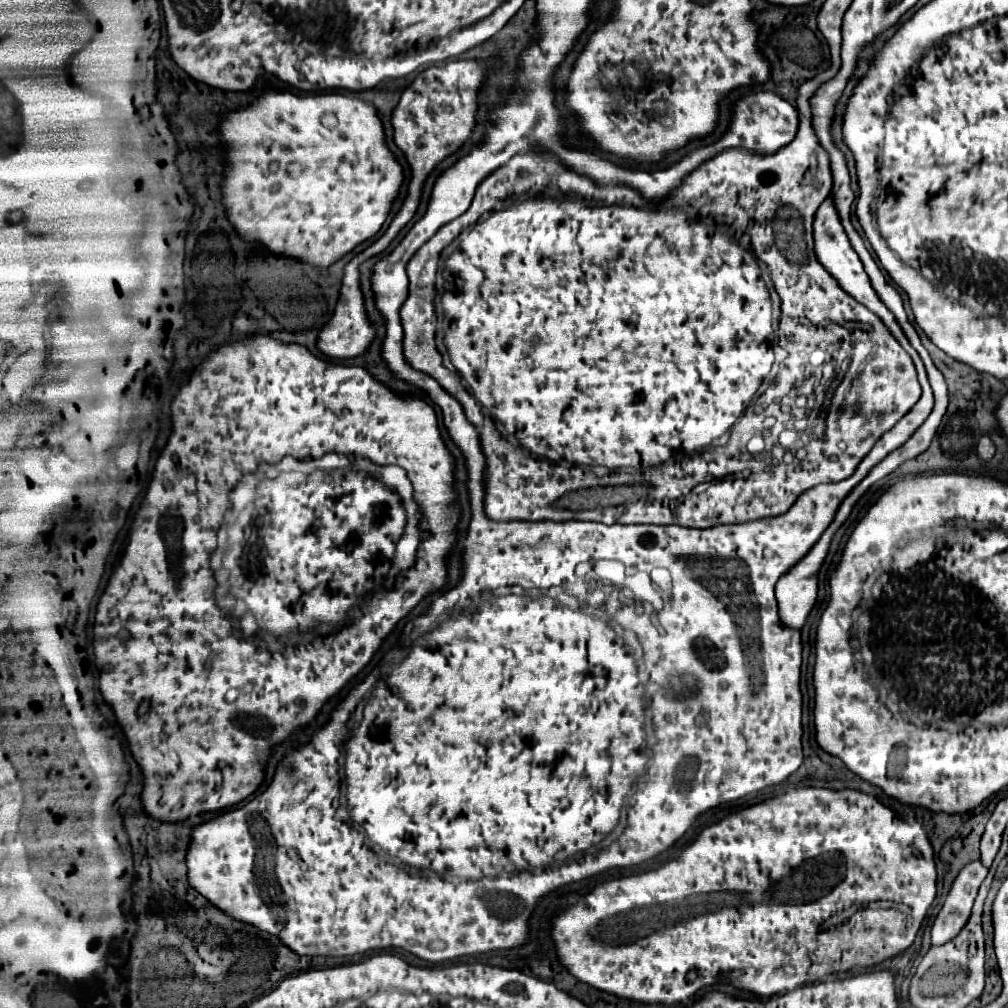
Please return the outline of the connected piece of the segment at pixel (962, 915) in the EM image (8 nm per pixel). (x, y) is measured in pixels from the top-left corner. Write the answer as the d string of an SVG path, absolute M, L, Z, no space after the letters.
M972 861L958 873L940 913L932 923L932 945L942 945L962 931L970 917L978 887L986 875L988 869L982 861Z

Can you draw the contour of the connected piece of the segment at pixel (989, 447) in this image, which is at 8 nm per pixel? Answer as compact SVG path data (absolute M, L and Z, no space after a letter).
M987 434L982 435L976 448L976 452L979 458L981 458L983 461L988 461L992 459L995 451L995 445L992 442L992 439L990 439Z

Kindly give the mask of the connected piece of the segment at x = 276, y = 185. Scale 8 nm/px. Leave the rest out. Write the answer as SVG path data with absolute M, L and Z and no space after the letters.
M268 89L254 105L228 113L220 125L220 135L222 135L224 145L228 147L228 169L226 169L226 179L222 183L224 205L226 205L228 219L234 225L234 229L238 231L238 235L248 243L258 241L268 253L292 257L298 261L306 261L310 265L328 267L334 261L338 261L342 255L350 253L356 245L360 245L362 241L376 235L380 231L380 227L384 225L388 211L392 207L392 201L398 197L400 185L404 181L402 165L396 161L392 151L386 147L382 121L376 113L376 107L372 103L364 103L358 99L346 99L342 95L328 95L326 99L298 99L296 95L278 93L274 89Z

